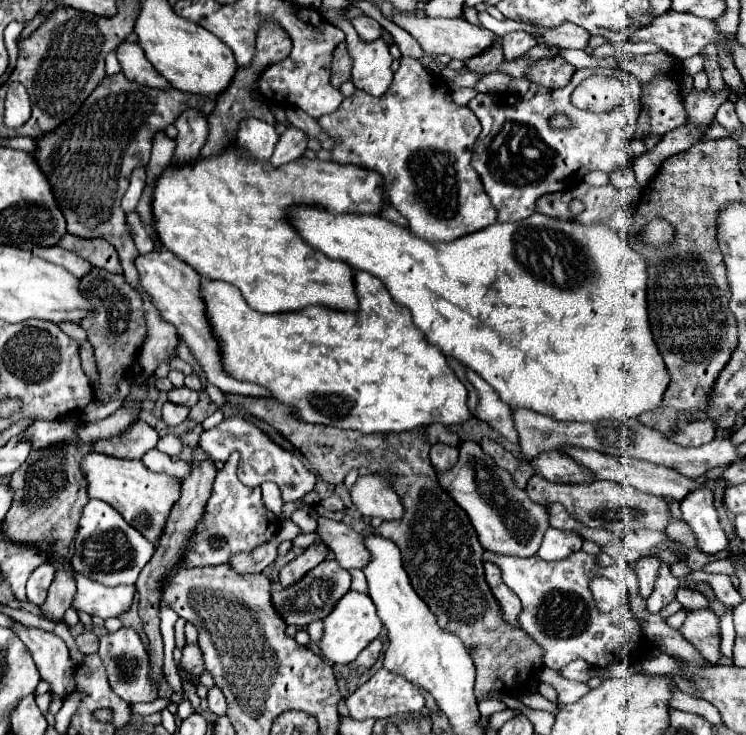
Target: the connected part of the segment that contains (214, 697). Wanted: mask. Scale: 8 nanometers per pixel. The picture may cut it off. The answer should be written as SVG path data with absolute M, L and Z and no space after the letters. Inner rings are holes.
M217 687L209 689L209 697L207 697L207 701L209 701L209 709L211 709L211 713L215 713L215 715L219 715L219 717L225 715L227 703L225 703L225 697L223 697L221 689L217 689Z

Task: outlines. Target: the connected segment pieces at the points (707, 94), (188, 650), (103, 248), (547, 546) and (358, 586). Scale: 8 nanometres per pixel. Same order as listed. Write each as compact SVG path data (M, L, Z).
M707 87L703 91L691 89L689 95L685 97L685 109L689 113L689 121L709 125L715 117L715 111L719 109L719 105L723 105L727 99L729 99L727 87L723 87L721 91L713 91L711 87Z
M185 643L181 663L183 663L183 669L185 669L191 677L199 677L199 675L205 671L203 657L201 657L201 649L199 649L197 643Z
M67 233L67 237L63 237L63 241L59 245L63 249L79 253L83 259L87 259L91 265L95 265L99 269L107 269L111 273L113 271L121 273L121 263L119 263L117 251L105 239L81 239L81 237L71 237Z
M547 529L537 555L541 559L545 559L545 561L549 561L549 559L563 559L563 557L569 557L571 553L579 551L581 545L583 545L583 539L579 535L573 535L569 531Z
M353 569L351 575L353 575L351 589L353 589L353 591L359 591L359 593L367 593L367 579L365 579L365 573L359 571L359 569Z

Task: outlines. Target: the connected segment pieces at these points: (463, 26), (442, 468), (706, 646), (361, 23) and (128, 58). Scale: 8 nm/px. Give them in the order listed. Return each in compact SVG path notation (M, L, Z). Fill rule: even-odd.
M405 13L405 15L395 15L393 21L403 27L407 33L411 33L421 49L431 55L431 57L437 57L441 53L453 57L453 59L461 59L461 61L467 61L471 57L477 57L481 55L483 51L487 51L489 47L493 47L497 43L497 35L479 27L479 25L471 25L467 19L431 19L431 17L417 17L413 13Z
M433 445L431 447L431 463L439 473L447 473L459 461L457 447L451 445Z
M711 609L689 613L679 631L699 651L699 655L707 663L711 663L711 665L719 663L719 659L721 659L721 651L719 651L719 645L721 645L719 619Z
M367 15L353 17L353 19L351 19L351 23L353 23L355 31L359 33L359 37L361 37L363 41L375 41L375 39L379 39L379 37L381 37L381 33L383 33L381 25L379 25L375 19L367 17Z
M121 43L117 49L115 49L115 55L121 63L121 69L123 69L123 75L129 77L129 81L135 81L139 85L147 85L147 87L161 87L161 89L167 89L171 87L167 83L167 79L163 79L161 73L155 71L155 67L147 61L143 49L139 43Z

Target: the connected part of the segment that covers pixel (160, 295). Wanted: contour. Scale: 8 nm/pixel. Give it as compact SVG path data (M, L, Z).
M165 249L161 253L151 251L145 257L137 257L135 265L139 269L139 279L141 279L143 289L151 295L151 301L161 311L163 319L169 321L171 325L175 325L179 337L187 343L189 351L199 361L199 365L203 367L209 383L219 387L223 393L235 393L235 395L241 395L241 397L273 397L261 385L247 383L247 381L237 381L235 377L225 373L225 369L221 365L219 341L217 341L211 325L207 325L205 299L203 299L203 295L199 291L201 289L201 275L191 265L183 263L179 257L175 257L171 251L165 251Z

